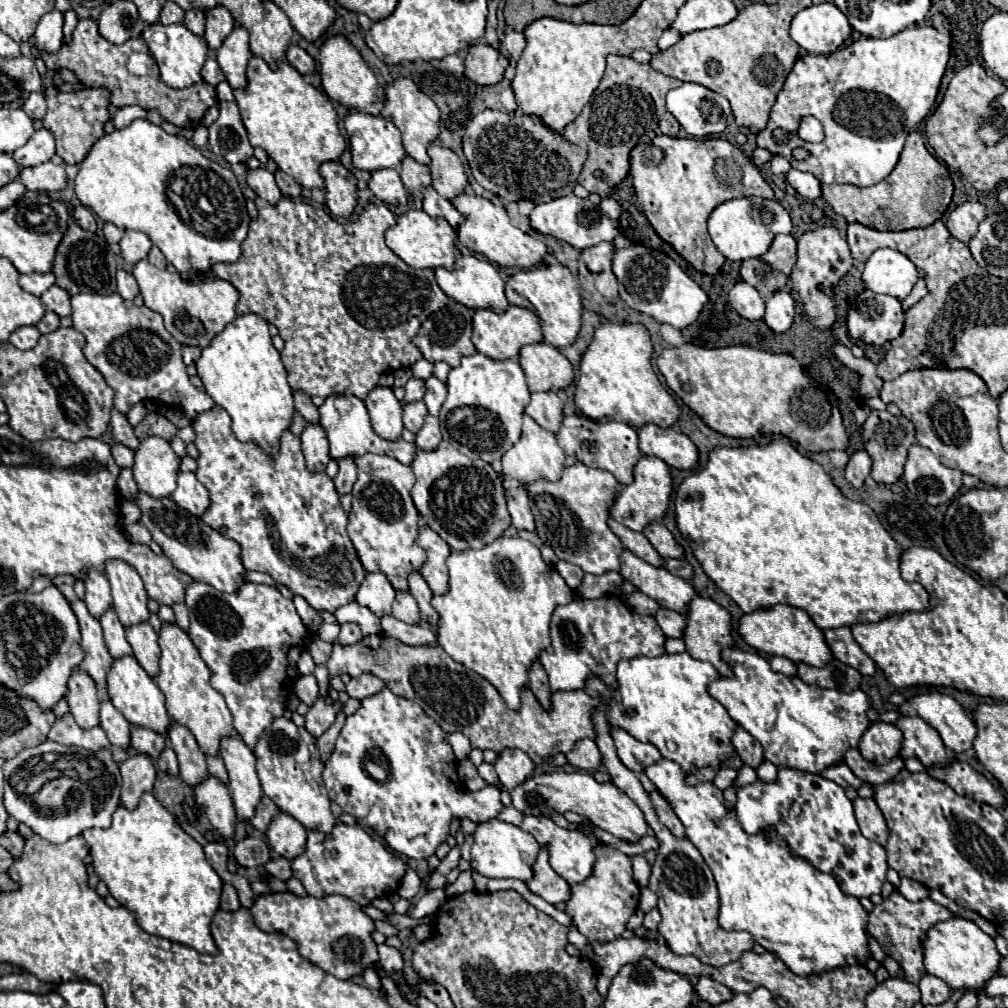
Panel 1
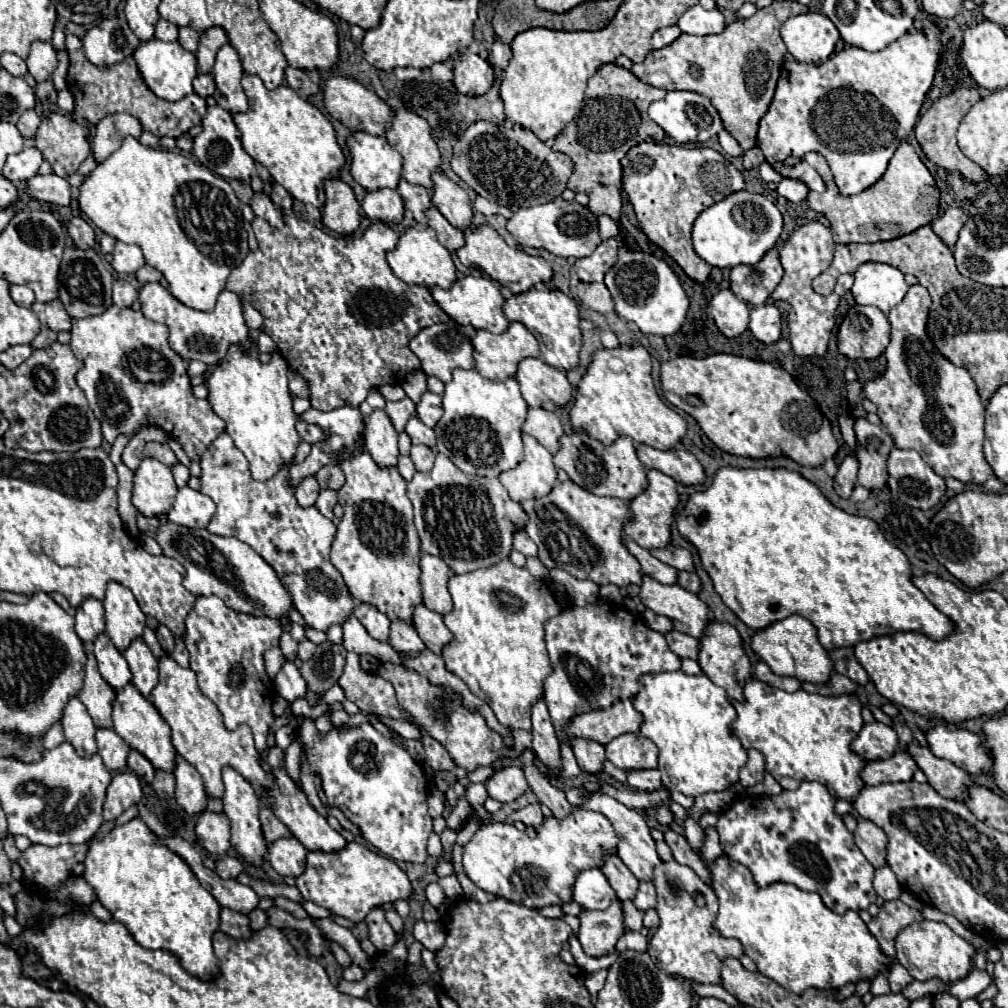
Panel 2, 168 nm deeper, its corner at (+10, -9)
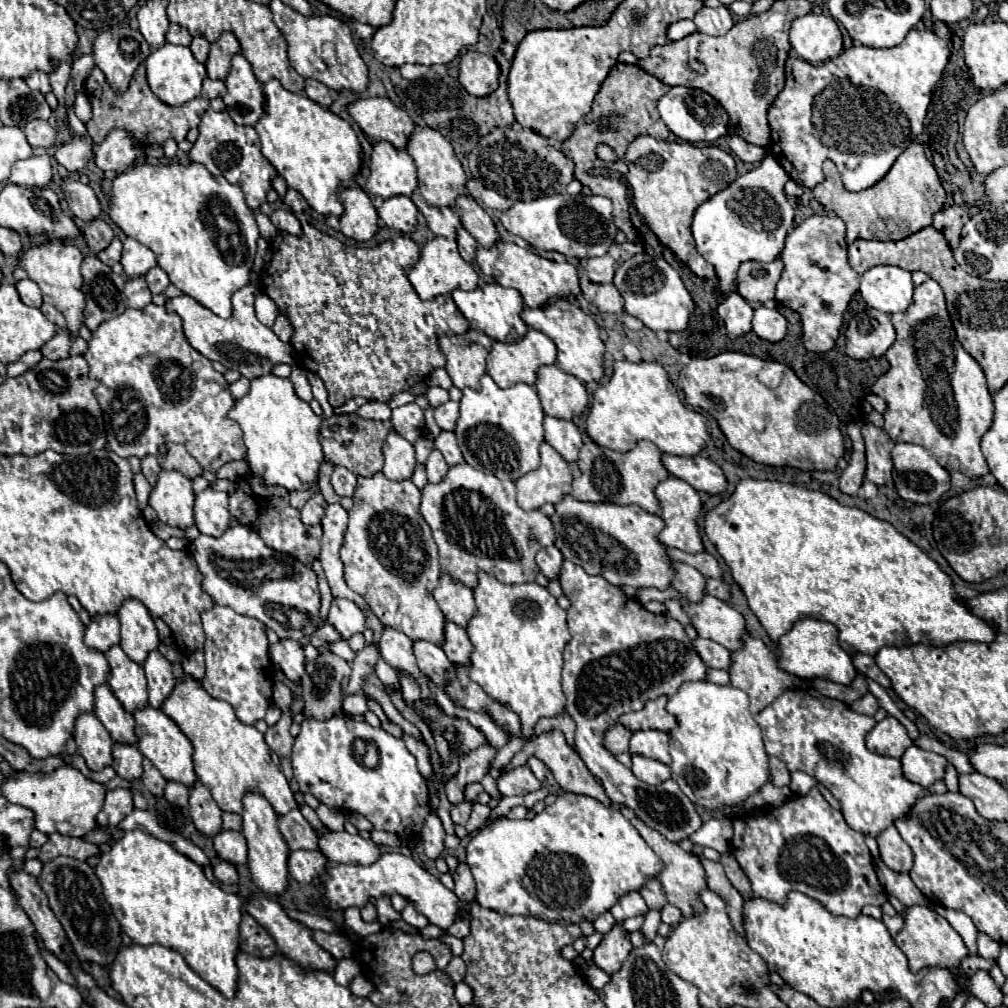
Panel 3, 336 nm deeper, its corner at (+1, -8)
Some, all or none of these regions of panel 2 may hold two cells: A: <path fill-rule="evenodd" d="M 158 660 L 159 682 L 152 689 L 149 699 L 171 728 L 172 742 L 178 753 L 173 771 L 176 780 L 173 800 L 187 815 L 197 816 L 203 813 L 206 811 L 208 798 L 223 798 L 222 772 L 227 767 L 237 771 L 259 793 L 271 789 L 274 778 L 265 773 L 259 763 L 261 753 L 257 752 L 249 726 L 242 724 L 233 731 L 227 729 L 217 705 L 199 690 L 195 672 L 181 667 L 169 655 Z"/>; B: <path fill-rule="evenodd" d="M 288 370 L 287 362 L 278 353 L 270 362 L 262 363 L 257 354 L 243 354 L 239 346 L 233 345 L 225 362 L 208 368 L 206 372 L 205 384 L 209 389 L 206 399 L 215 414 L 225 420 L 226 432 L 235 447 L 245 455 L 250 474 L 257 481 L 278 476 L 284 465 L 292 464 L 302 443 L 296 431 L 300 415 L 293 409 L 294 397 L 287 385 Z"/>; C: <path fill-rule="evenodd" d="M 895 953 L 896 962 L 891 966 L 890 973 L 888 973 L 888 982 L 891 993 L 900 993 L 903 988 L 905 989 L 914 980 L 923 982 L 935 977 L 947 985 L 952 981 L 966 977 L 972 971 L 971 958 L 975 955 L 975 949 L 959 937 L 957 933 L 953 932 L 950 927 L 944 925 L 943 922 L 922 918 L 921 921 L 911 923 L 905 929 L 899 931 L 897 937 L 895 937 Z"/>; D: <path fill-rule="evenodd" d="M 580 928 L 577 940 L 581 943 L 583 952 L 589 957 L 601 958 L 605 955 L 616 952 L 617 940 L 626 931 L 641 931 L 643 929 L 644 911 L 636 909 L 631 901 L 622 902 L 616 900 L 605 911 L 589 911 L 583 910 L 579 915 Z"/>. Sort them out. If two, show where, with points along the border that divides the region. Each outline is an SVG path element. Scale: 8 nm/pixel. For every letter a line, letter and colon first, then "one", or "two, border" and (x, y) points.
A: two, border (178, 754), (198, 772), (205, 794), (208, 797)
B: one
C: two, border (896, 962), (906, 970), (915, 979)
D: two, border (622, 902), (623, 927), (626, 930)

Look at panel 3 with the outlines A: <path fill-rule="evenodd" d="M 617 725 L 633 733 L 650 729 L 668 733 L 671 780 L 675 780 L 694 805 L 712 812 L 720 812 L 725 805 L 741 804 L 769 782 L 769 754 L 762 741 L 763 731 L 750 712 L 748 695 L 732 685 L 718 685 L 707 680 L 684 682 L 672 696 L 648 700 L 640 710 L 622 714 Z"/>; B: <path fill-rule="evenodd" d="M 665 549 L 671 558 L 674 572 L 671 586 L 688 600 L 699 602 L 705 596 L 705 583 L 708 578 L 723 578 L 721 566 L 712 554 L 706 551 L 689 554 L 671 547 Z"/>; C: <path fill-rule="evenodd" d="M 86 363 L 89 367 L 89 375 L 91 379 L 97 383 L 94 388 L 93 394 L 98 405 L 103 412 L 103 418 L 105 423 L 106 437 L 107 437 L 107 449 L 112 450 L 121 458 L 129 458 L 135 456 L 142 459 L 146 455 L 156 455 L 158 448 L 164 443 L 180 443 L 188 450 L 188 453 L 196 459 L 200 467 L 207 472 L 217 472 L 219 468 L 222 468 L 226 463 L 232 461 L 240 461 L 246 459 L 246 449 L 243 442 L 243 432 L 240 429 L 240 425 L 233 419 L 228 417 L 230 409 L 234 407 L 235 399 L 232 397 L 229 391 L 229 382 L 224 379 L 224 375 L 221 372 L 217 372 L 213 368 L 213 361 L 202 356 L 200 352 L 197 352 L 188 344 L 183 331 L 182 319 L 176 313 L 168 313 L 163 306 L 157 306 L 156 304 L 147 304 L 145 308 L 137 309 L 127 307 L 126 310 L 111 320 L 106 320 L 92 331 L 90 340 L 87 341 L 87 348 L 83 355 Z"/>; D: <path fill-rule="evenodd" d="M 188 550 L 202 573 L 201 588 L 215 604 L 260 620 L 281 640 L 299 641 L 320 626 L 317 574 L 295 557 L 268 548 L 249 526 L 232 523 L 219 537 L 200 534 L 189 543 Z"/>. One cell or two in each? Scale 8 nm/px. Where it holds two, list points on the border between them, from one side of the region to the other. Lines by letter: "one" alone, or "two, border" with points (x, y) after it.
A: two, border (667, 697), (664, 707), (676, 721), (675, 726), (667, 732)
B: two, border (671, 561), (683, 561), (692, 565), (707, 578)
C: one
D: one

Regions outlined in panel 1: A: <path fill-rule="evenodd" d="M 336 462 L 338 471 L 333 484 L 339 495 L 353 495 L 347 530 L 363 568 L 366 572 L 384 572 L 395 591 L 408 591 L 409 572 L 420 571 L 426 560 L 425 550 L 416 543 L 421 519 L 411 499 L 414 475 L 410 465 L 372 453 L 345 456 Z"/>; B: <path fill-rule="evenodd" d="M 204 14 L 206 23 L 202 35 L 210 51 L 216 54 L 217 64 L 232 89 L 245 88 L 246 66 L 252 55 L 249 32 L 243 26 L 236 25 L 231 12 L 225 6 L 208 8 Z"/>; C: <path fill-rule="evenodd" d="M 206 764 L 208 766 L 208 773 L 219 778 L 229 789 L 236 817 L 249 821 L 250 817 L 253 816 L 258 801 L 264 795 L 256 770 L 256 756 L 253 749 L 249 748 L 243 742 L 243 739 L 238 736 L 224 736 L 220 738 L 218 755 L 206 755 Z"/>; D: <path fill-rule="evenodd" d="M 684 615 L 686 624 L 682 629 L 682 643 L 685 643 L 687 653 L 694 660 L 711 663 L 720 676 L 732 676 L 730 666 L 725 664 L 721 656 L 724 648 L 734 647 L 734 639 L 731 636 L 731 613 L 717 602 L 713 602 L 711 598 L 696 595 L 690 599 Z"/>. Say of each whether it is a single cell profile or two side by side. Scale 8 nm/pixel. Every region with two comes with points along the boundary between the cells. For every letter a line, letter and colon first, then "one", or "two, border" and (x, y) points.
A: two, border (355, 457), (355, 479), (350, 493)
B: two, border (236, 25), (224, 38), (215, 51)
C: two, border (219, 754), (226, 770), (226, 785)
D: one

